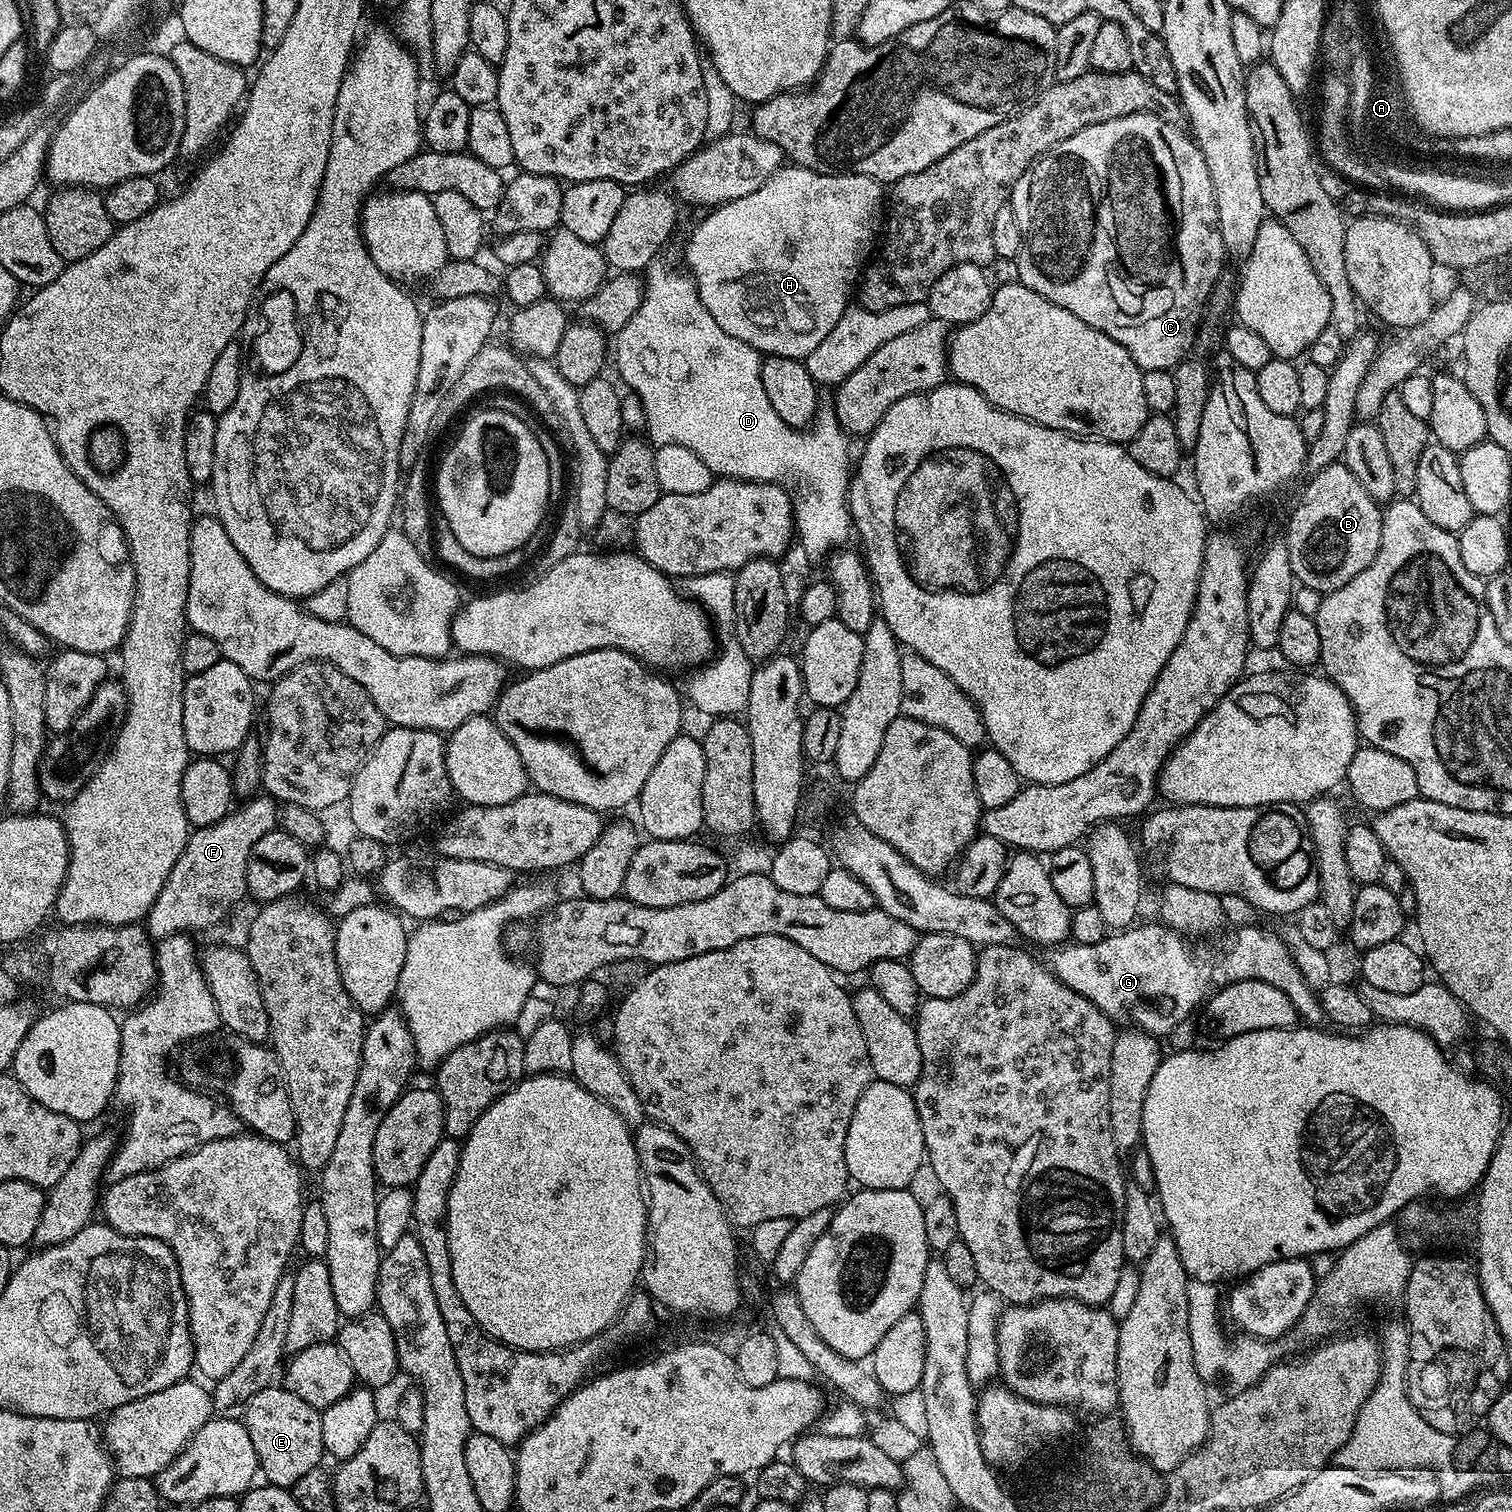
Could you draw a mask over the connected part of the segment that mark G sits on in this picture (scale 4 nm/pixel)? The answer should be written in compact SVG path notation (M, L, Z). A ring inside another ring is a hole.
M1163 922L1155 923L1137 923L1131 928L1123 929L1119 934L1105 936L1102 942L1094 942L1093 944L1065 942L1053 947L1050 967L1062 983L1085 996L1105 1016L1120 1022L1120 1019L1128 1012L1129 1018L1132 1019L1129 1021L1134 1022L1135 1027L1139 1028L1141 1032L1149 1032L1157 1038L1167 1037L1175 1031L1177 1025L1183 1024L1189 1019L1188 1015L1199 1006L1200 999L1202 999L1202 1004L1205 997L1209 995L1210 989L1213 987L1213 985L1211 986L1212 979L1215 976L1217 985L1220 986L1238 980L1266 982L1270 986L1282 990L1282 994L1286 994L1286 998L1290 998L1297 1017L1305 1025L1320 1026L1325 1023L1326 1017L1320 1005L1319 995L1309 986L1306 978L1302 978L1302 972L1298 970L1290 950L1277 933L1275 936L1272 932L1263 932L1262 929L1256 928L1257 926L1237 927L1237 932L1225 942L1224 949L1221 950L1220 957L1216 960L1215 968L1206 953L1195 952L1194 949L1188 948L1187 942L1189 943L1189 941L1181 933L1175 932L1173 928Z

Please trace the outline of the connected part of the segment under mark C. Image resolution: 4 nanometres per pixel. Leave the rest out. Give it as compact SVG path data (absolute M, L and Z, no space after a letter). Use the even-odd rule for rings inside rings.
M1135 112L1126 118L1114 118L1098 126L1086 126L1086 130L1078 130L1078 134L1066 138L1066 142L1054 146L1045 156L1035 160L1026 174L1018 178L1010 197L1011 206L1022 224L1027 255L1032 255L1032 260L1036 263L1037 272L1032 277L1027 277L1028 287L1050 302L1062 306L1062 310L1070 310L1074 318L1082 318L1086 326L1094 326L1094 330L1105 332L1114 338L1114 342L1123 346L1144 372L1175 369L1191 353L1188 351L1197 343L1197 333L1208 296L1221 278L1224 260L1226 261L1210 170L1195 139L1187 131L1180 131L1184 130L1168 123L1163 115L1155 112Z

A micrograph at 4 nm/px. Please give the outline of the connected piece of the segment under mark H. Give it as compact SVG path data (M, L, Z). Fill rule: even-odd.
M784 166L779 172L775 172L770 179L754 194L746 194L746 198L731 200L725 204L713 207L712 212L692 232L688 245L684 248L684 260L688 263L687 271L696 281L696 289L702 298L702 306L714 314L714 322L726 330L726 334L734 334L742 342L746 342L751 348L755 348L761 354L768 356L785 356L795 360L806 358L810 350L834 330L838 318L850 307L848 295L853 295L854 285L861 279L862 269L869 259L868 251L877 243L876 227L881 227L882 213L886 208L886 192L879 180L869 176L853 176L851 174L829 174L827 172L812 172L809 168L799 166Z

